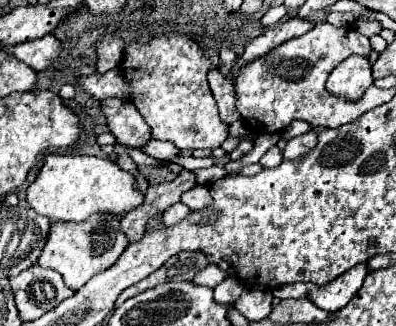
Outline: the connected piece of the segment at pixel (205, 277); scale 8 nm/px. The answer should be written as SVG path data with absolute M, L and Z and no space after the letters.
M210 265L210 267L204 267L200 273L198 273L198 277L194 277L194 285L202 285L202 287L216 287L218 283L222 283L226 277L230 277L230 275L236 275L232 269L228 271L228 273L224 273L224 271L220 271L216 265Z

